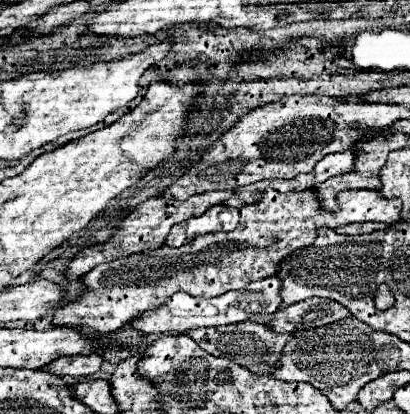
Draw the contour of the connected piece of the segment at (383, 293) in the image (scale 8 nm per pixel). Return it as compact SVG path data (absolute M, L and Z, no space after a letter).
M382 285L382 287L378 287L378 293L376 293L374 301L376 301L376 307L378 307L378 309L386 309L386 307L390 307L390 305L392 305L394 297L390 295L388 287L386 287L386 285Z

